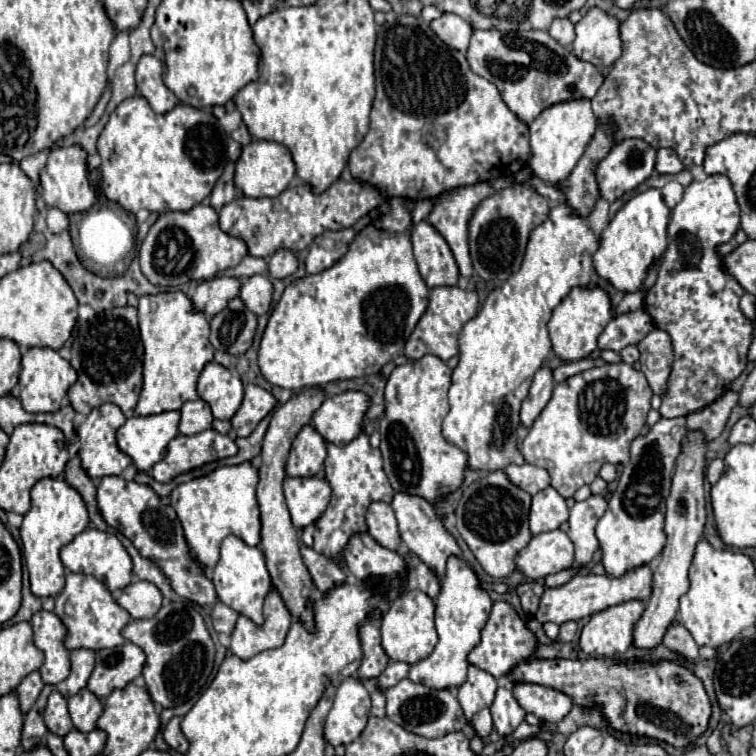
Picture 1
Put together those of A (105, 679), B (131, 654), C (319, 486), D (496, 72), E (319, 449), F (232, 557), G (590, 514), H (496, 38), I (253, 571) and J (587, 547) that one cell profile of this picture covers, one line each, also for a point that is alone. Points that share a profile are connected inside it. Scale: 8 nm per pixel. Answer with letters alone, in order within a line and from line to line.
A B
C
D H
E
F I
G J

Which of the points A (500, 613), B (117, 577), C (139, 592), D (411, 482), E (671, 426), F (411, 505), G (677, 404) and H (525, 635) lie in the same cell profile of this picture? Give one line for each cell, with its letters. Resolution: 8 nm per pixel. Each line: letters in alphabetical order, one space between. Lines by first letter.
A H
B
C
D
E
F
G

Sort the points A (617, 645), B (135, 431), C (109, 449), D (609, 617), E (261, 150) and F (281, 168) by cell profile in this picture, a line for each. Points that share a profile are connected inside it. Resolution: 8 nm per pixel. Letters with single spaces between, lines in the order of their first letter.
A D
B
C
E F

